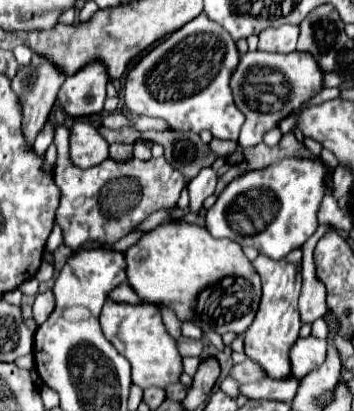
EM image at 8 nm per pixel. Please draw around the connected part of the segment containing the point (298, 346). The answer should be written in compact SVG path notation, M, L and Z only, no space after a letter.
M314 335L304 339L300 337L290 347L290 369L292 375L298 379L320 367L324 359L326 359L326 339L318 339Z

